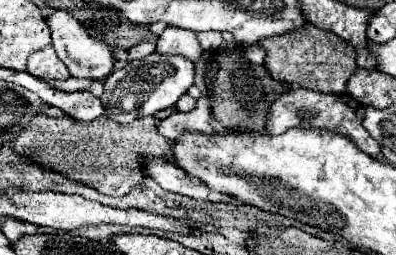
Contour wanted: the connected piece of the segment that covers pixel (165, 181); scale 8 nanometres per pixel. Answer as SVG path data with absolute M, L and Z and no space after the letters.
M146 156L144 174L150 176L152 180L156 180L164 190L174 192L174 194L184 194L184 196L204 200L204 202L226 202L226 204L242 206L242 202L238 198L232 198L230 194L220 194L216 190L208 190L208 186L204 186L198 178L188 178L188 174L184 174L184 170L180 170L172 162L164 162L162 158Z

